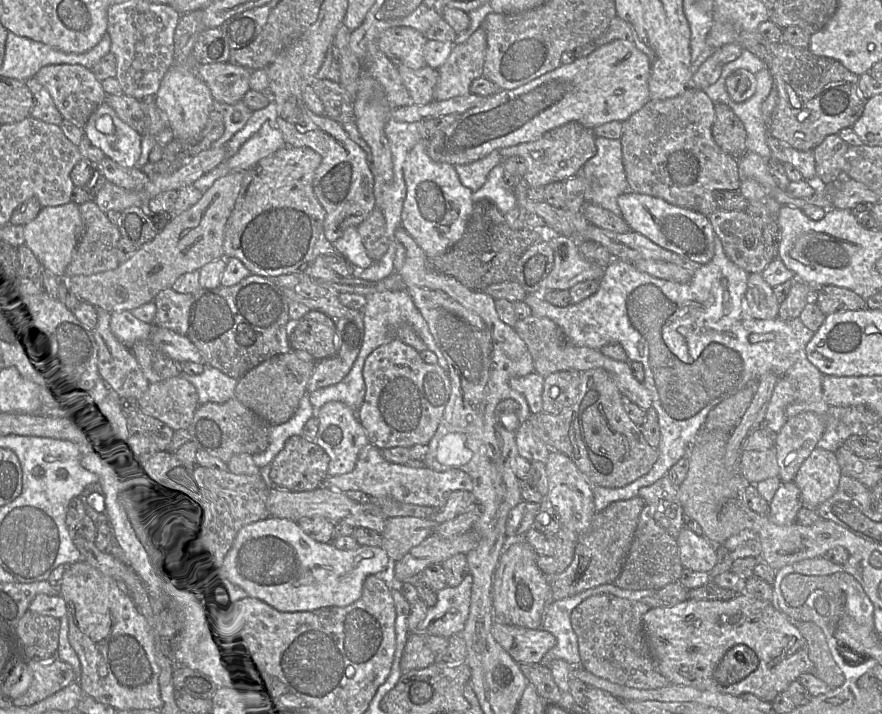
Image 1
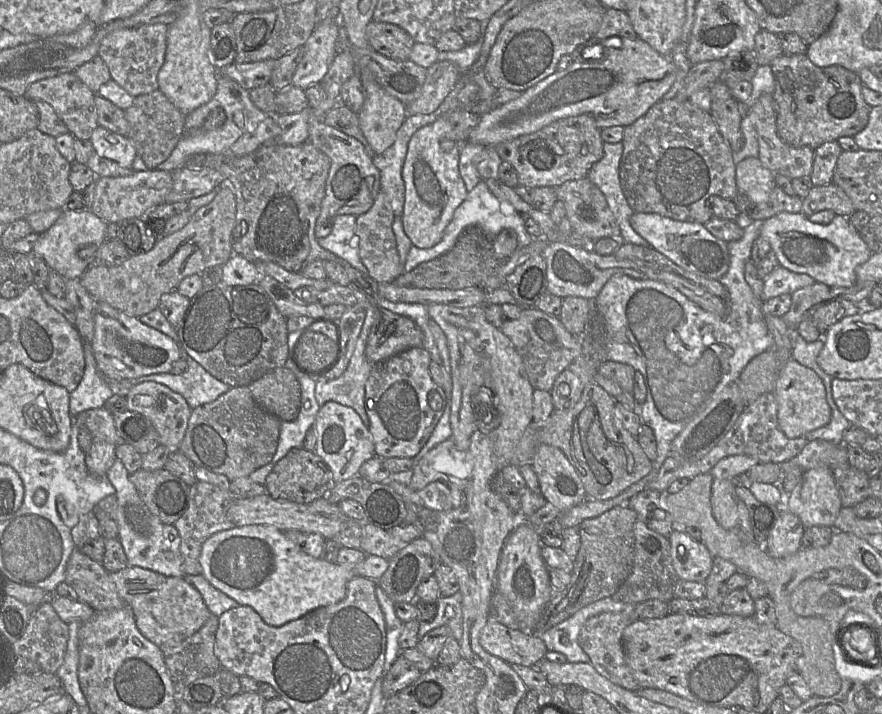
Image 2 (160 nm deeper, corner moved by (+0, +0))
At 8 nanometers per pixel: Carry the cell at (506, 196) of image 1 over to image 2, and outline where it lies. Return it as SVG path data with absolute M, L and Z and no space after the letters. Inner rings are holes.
M479 181L470 190L462 203L455 209L453 216L445 228L441 240L431 248L420 249L412 246L407 254L406 262L403 266L404 272L409 272L422 262L430 261L446 252L455 244L458 235L463 228L470 225L471 229L484 229L490 236L496 236L503 229L512 229L516 233L519 247L527 246L535 238L525 229L523 215L517 212L512 205L506 201L498 200L488 189L483 181Z

